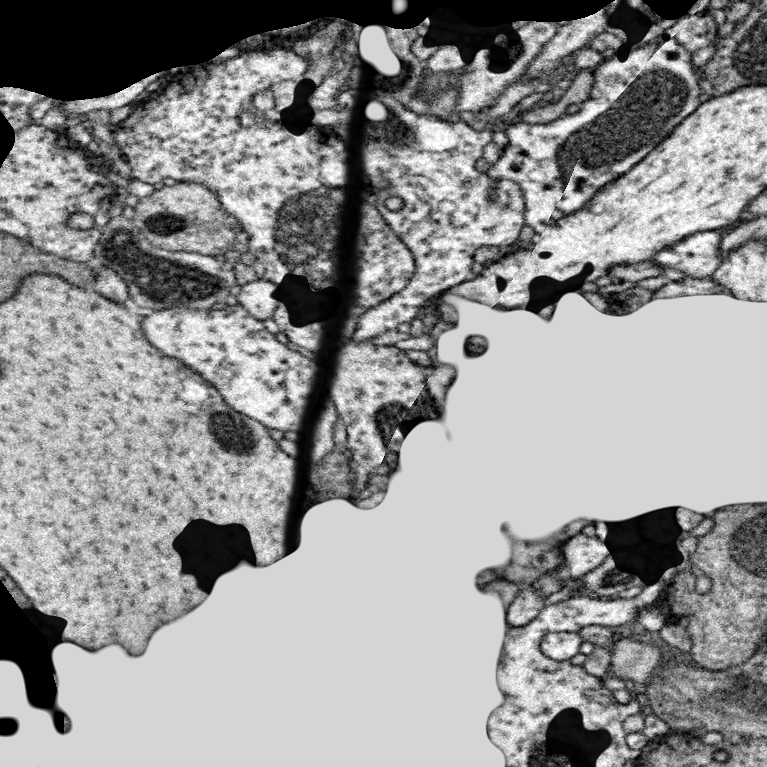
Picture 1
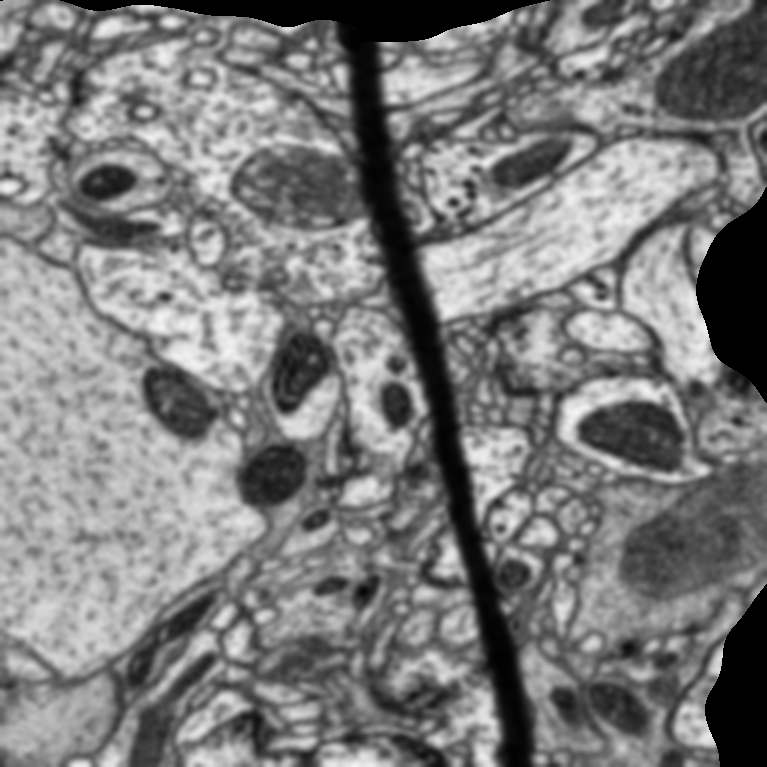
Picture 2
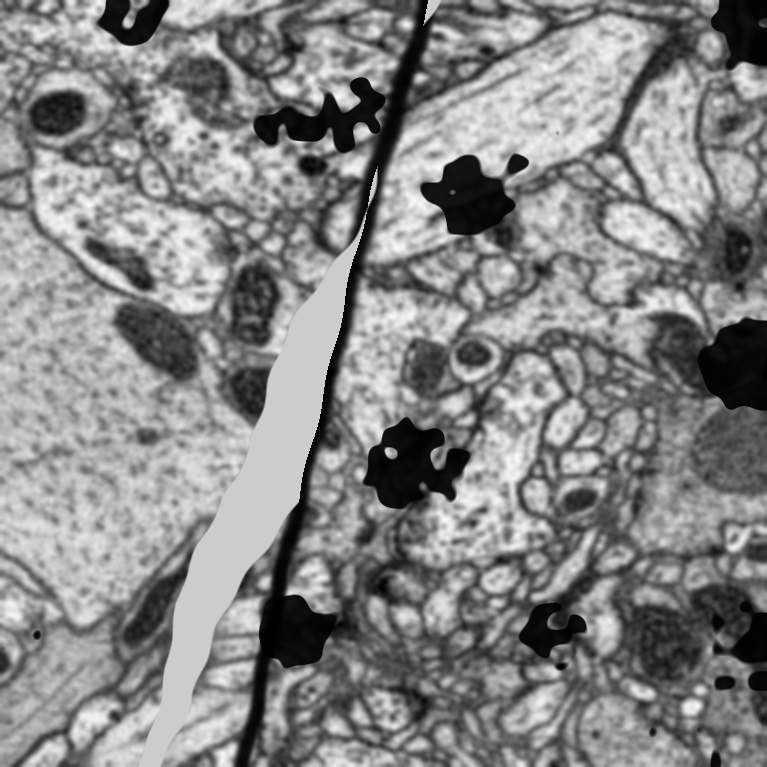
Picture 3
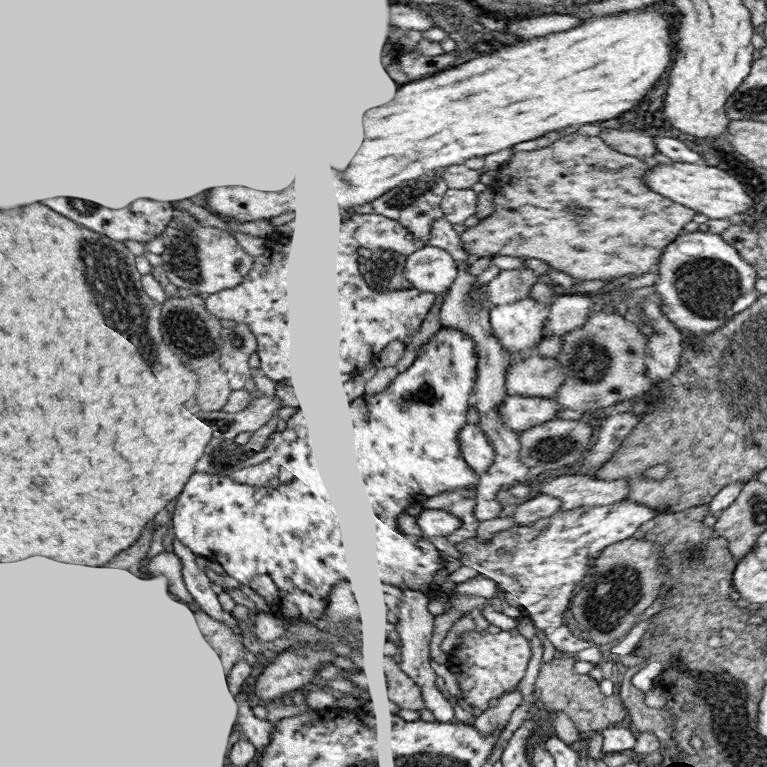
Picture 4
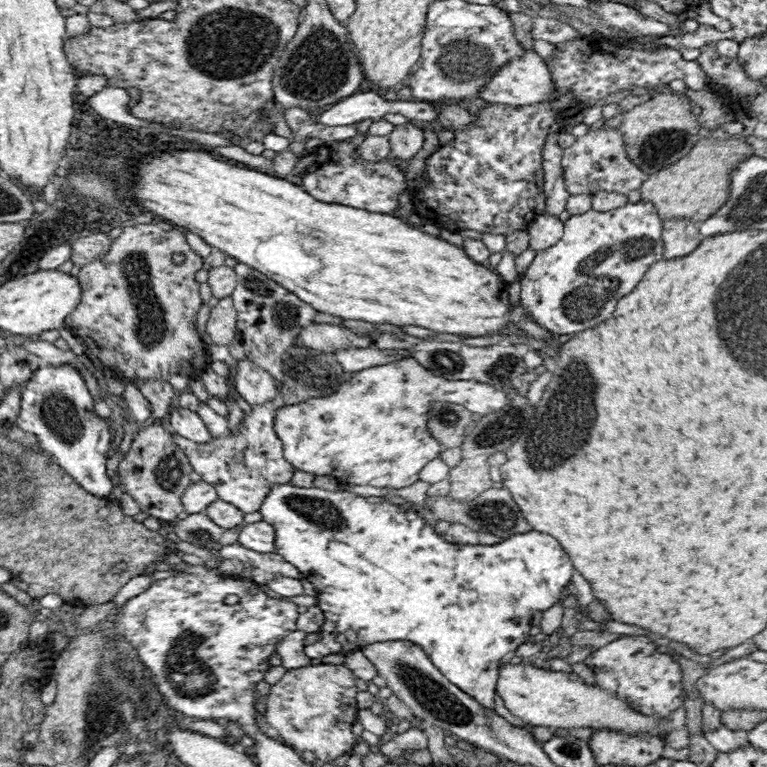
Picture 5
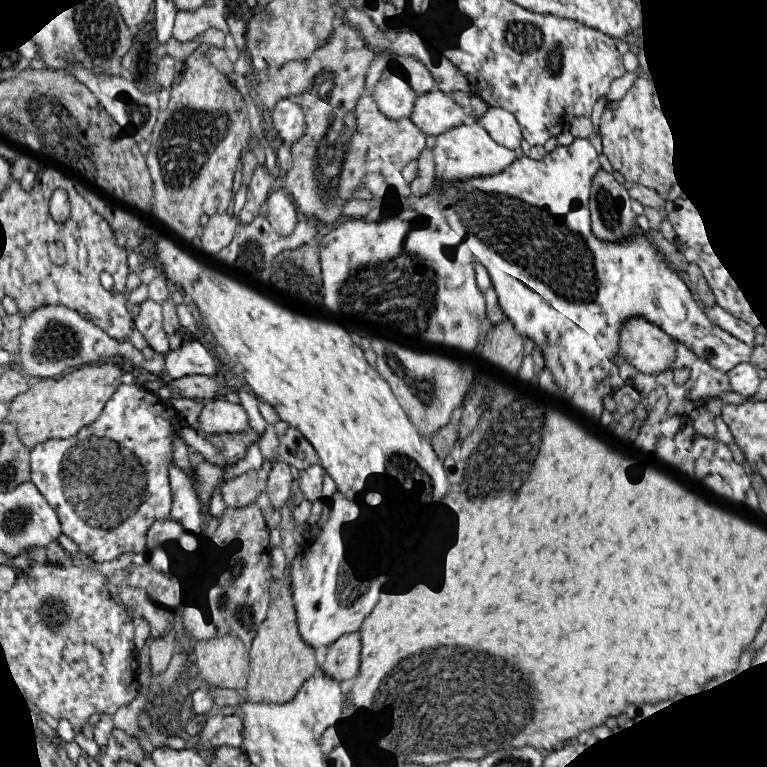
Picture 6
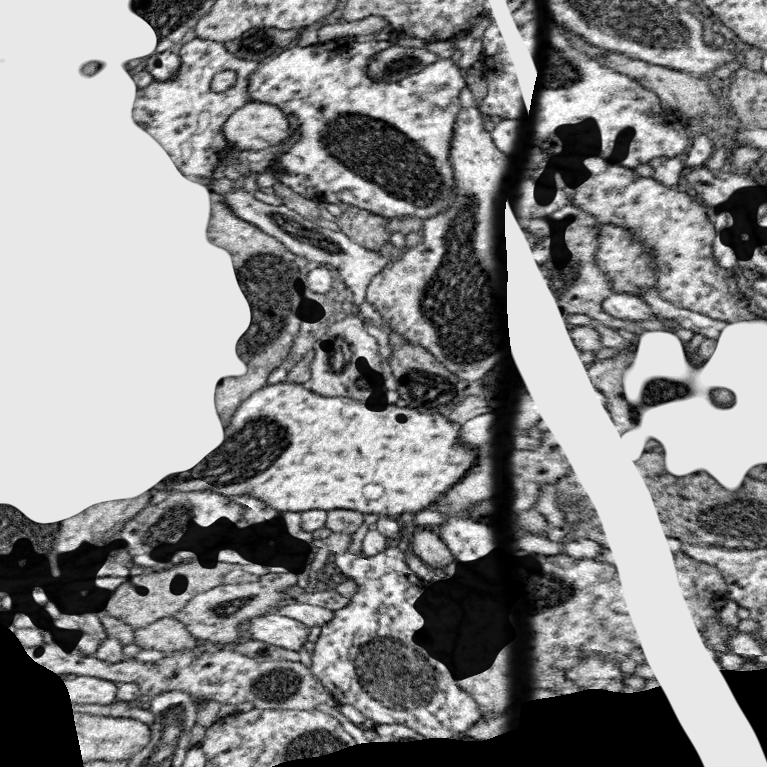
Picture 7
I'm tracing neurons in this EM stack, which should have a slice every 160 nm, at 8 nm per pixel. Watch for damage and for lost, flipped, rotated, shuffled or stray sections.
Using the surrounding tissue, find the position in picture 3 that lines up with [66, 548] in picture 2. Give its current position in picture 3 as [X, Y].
[61, 461]

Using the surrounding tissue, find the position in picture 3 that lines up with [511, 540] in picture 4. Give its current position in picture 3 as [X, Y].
[569, 587]

